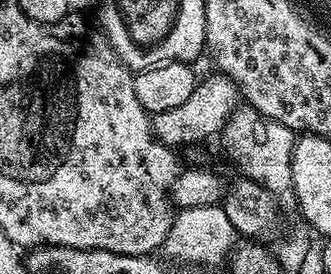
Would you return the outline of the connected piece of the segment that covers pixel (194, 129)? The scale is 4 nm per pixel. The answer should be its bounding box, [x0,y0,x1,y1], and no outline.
[151,71,241,150]

